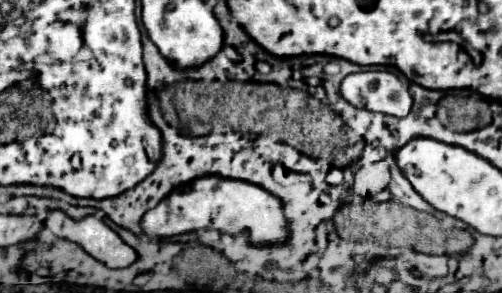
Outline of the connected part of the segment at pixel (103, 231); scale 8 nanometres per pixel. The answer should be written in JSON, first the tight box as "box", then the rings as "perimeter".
{"box":[44,210,138,268],"perimeter":[[[50,210],[48,216],[46,216],[46,220],[44,220],[44,226],[46,226],[48,230],[52,230],[58,238],[68,238],[68,240],[80,244],[92,258],[96,258],[98,262],[106,264],[108,268],[128,268],[128,266],[134,264],[136,258],[138,258],[136,250],[134,250],[132,246],[128,246],[114,230],[110,230],[110,228],[108,228],[102,220],[98,220],[96,216],[86,216],[86,218],[82,218],[82,220],[76,222],[76,220],[72,220],[72,218],[68,218],[62,210]]]}

